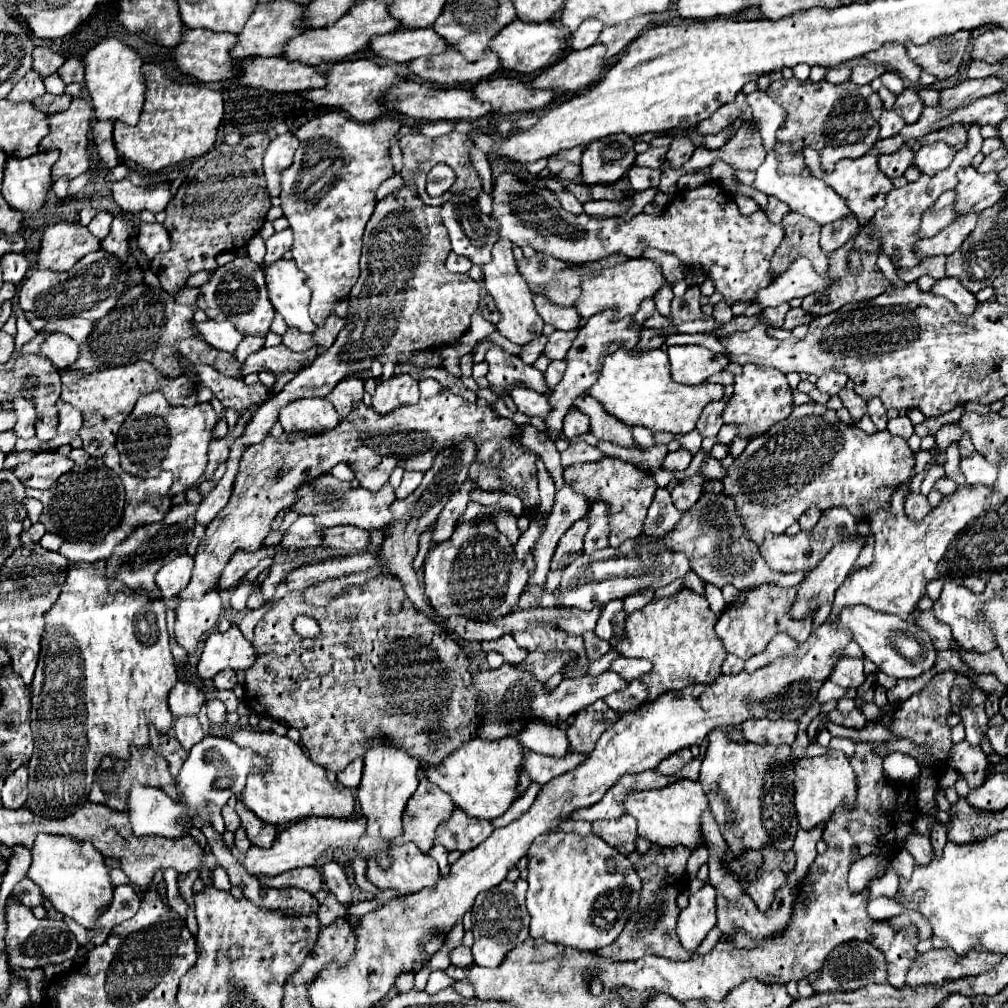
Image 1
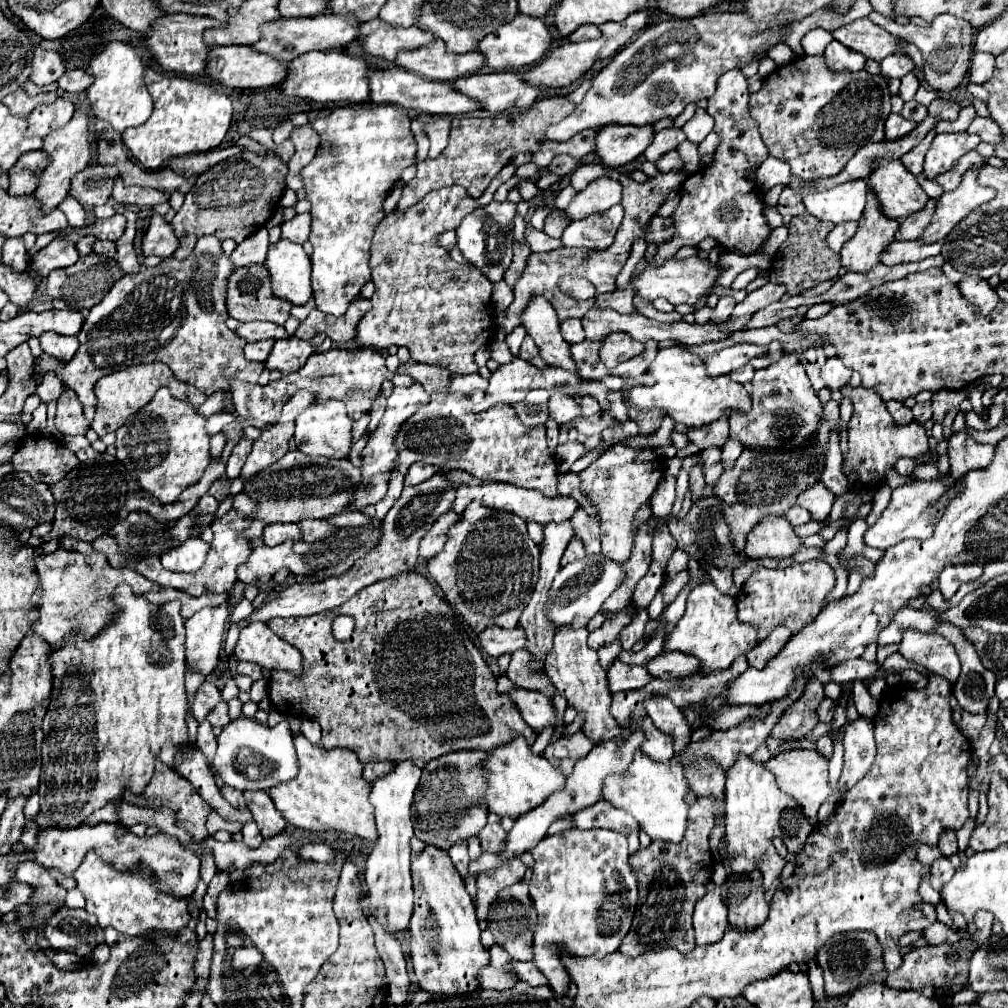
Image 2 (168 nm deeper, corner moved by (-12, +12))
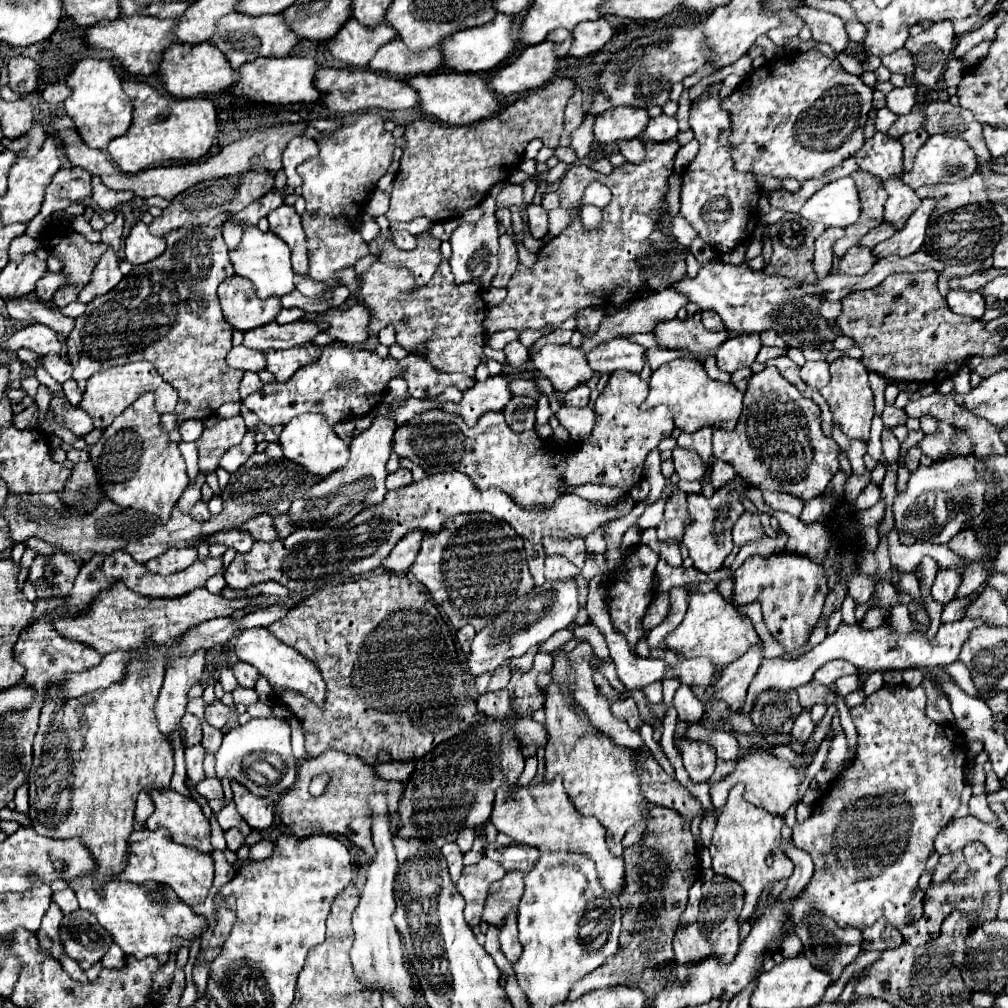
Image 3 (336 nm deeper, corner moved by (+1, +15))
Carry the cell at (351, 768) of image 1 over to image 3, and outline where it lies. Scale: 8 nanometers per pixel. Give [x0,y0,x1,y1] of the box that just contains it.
[374,762,414,782]

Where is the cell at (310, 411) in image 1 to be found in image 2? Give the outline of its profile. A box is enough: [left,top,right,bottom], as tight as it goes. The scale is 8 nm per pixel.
[295,401,353,459]

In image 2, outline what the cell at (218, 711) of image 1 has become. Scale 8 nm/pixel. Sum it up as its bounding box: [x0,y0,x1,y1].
[205,701,231,727]

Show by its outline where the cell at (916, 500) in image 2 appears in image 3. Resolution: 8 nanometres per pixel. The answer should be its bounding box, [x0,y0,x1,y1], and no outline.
[892,454,990,544]

